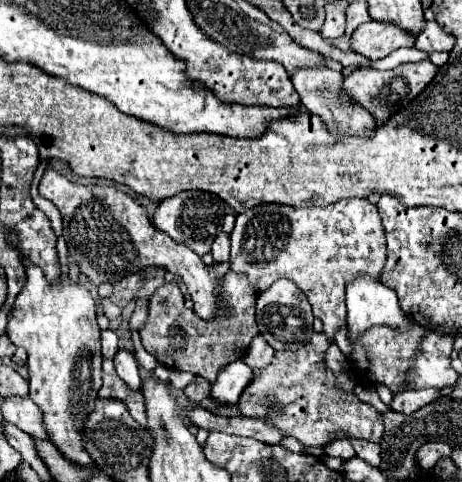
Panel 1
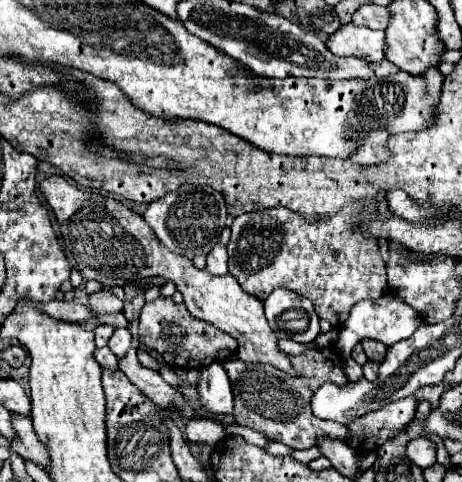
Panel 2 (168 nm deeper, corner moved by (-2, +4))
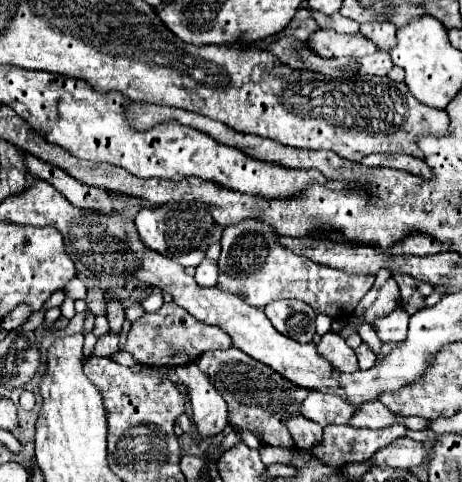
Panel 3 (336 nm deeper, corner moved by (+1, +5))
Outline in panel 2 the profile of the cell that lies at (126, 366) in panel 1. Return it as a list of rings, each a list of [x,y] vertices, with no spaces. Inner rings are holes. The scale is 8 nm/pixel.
[[[118,327],[118,329],[114,331],[114,335],[110,337],[110,341],[108,341],[108,347],[112,349],[112,353],[114,353],[116,357],[124,357],[126,351],[130,349],[130,343],[132,343],[130,331],[124,329],[124,327]]]

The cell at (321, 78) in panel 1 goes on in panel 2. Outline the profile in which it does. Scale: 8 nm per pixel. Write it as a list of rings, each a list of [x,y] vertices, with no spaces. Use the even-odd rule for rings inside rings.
[[[368,131],[362,137],[362,145],[350,157],[350,161],[358,163],[358,165],[376,165],[376,163],[388,161],[388,157],[390,157],[388,137],[390,135],[386,131]]]

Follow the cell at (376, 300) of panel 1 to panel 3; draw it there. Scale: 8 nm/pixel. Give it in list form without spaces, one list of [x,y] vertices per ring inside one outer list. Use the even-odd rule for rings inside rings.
[[[395,308],[393,312],[373,320],[373,330],[381,342],[401,342],[407,336],[407,324],[411,314],[405,308]]]

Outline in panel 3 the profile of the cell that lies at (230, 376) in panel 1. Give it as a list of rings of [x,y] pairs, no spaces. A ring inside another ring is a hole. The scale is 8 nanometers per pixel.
[[[197,364],[179,366],[175,372],[189,392],[197,436],[203,438],[221,432],[227,426],[227,404],[213,382],[209,382],[209,376]]]

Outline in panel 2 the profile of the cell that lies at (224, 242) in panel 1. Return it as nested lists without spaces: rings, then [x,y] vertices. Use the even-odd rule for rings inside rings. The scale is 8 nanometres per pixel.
[[[216,245],[208,255],[206,255],[206,269],[210,275],[226,275],[228,273],[228,255],[224,245]]]

